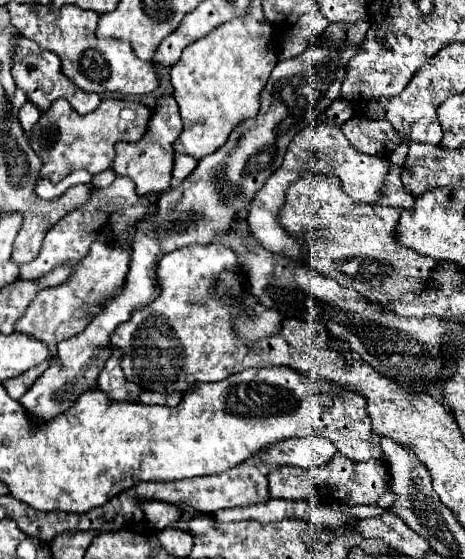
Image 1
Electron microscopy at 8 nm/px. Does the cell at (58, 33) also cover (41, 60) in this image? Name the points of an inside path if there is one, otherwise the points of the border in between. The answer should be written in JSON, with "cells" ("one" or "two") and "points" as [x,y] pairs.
{"cells":"two","points":[[20,36],[34,41],[41,49],[55,53],[61,60],[63,73],[79,89],[87,90],[89,93],[100,94]]}

